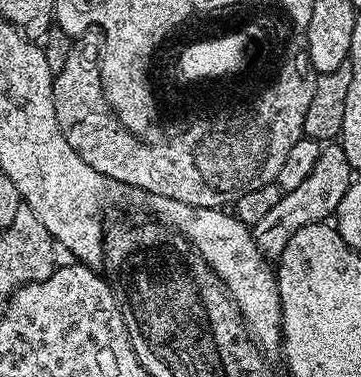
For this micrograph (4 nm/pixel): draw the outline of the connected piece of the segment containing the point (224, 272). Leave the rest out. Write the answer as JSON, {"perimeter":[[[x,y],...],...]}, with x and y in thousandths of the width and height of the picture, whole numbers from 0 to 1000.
{"perimeter":[[[410,517],[413,554],[471,607],[485,607],[515,629],[540,658],[551,679],[571,692],[607,729],[629,775],[645,788],[679,865],[701,886],[704,902],[737,939],[767,936],[778,920],[778,782],[767,759],[767,724],[753,714],[748,684],[734,682],[706,645],[693,599],[676,597],[643,562],[620,552],[529,549],[518,538],[496,538],[496,528],[463,528],[452,517]]]}

